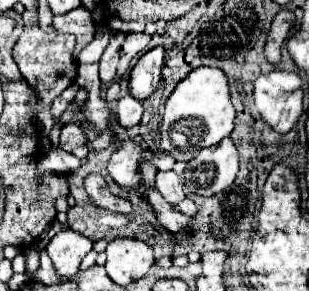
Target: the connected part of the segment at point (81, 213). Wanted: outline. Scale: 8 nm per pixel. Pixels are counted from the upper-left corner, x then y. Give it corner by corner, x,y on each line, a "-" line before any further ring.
70,187
70,195
76,199
76,205
68,209
68,225
72,229
76,229
78,233
86,233
86,237
92,239
92,241
98,241
98,239
114,241
116,237
140,239
140,241
146,241
154,249
154,257
162,257
162,255
172,257
174,247
176,247
176,239
174,239
174,235
170,231
166,231
158,223
156,211
152,209
152,205
148,203
146,197
134,193
134,197
132,197
132,213
122,215
122,213
112,213
108,209
102,209
102,207
94,205
94,201
86,195
84,187

